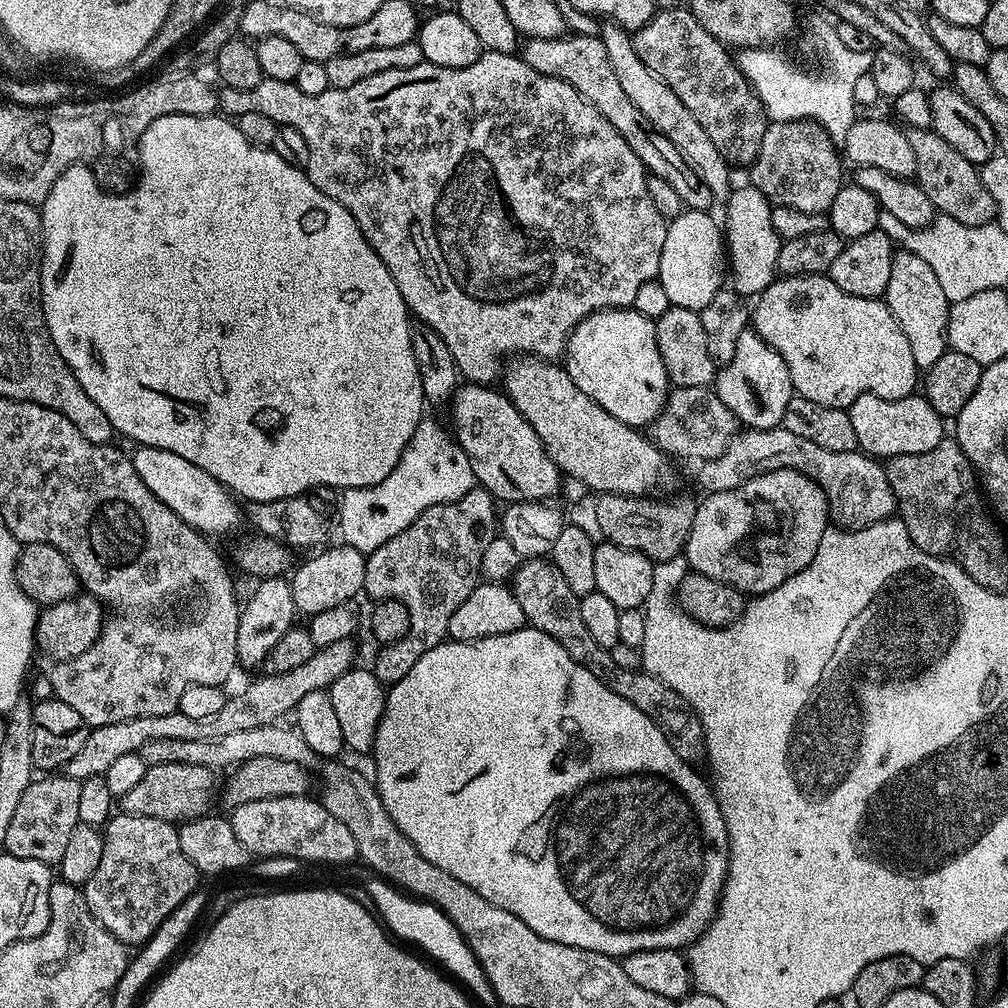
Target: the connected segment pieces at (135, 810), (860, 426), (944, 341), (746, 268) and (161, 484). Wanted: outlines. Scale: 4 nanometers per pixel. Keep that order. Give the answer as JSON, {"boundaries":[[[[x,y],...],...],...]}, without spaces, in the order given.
{"boundaries":[[[[182,762],[148,767],[146,774],[142,774],[142,782],[118,798],[119,811],[126,815],[141,815],[142,818],[158,818],[173,826],[186,820],[197,820],[199,816],[209,815],[208,803],[218,792],[216,776],[217,773],[206,766],[186,766]]],[[[863,392],[854,398],[852,405],[846,410],[850,414],[850,422],[854,425],[854,434],[858,438],[859,451],[873,458],[891,458],[898,454],[926,454],[926,450],[934,450],[938,442],[945,439],[945,421],[930,406],[923,395],[913,394],[906,398],[878,398],[869,392]]],[[[903,250],[897,251],[892,257],[890,282],[886,282],[886,290],[882,299],[888,305],[890,314],[894,314],[898,326],[902,326],[902,334],[906,334],[906,342],[910,342],[910,351],[914,353],[914,362],[917,369],[927,370],[930,366],[934,366],[934,362],[938,362],[938,358],[942,358],[942,354],[949,351],[948,309],[950,301],[945,291],[942,290],[937,275],[922,258],[916,257],[914,253]]],[[[744,184],[744,187],[735,187],[729,193],[724,207],[724,242],[733,278],[731,289],[742,298],[757,297],[772,284],[777,275],[776,266],[782,241],[772,227],[772,204],[758,189],[751,184]]],[[[143,446],[135,449],[130,459],[134,470],[146,482],[146,486],[153,494],[162,501],[178,518],[185,520],[191,528],[195,528],[201,536],[213,538],[212,536],[224,536],[232,532],[242,524],[242,508],[237,497],[233,496],[224,485],[220,484],[210,474],[206,474],[194,462],[186,462],[179,454],[170,454],[170,450],[158,450],[157,448],[146,448]]]]}

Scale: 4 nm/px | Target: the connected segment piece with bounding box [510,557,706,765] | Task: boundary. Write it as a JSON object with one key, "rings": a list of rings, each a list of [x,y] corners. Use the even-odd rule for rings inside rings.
{"rings":[[[529,557],[519,566],[519,569],[510,581],[512,593],[518,598],[518,606],[522,606],[525,621],[531,627],[542,630],[554,638],[578,662],[578,666],[586,666],[598,682],[610,686],[614,694],[622,694],[626,702],[634,702],[650,722],[654,722],[666,734],[666,742],[670,742],[670,750],[678,754],[690,765],[695,765],[696,760],[703,761],[706,753],[704,751],[704,731],[702,722],[698,714],[688,703],[678,690],[670,690],[666,682],[654,678],[654,674],[645,672],[640,668],[634,670],[622,670],[618,662],[614,662],[611,651],[598,642],[594,642],[594,637],[584,625],[582,619],[582,610],[580,609],[580,597],[574,594],[574,590],[566,583],[566,578],[559,573],[558,568],[554,566],[551,559],[547,557]]]}

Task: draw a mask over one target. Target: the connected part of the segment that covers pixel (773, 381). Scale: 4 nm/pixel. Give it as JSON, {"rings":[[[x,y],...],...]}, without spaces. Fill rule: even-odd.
{"rings":[[[749,326],[738,334],[734,358],[717,371],[714,390],[726,406],[736,415],[737,421],[748,428],[779,428],[784,423],[786,406],[794,395],[790,370],[780,355]]]}

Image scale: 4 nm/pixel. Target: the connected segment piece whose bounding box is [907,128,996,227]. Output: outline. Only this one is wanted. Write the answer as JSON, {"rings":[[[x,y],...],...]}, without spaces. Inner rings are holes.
{"rings":[[[910,128],[907,134],[910,147],[914,150],[915,183],[926,190],[926,198],[930,198],[937,213],[954,218],[968,227],[993,223],[996,220],[996,203],[994,198],[990,198],[986,186],[982,186],[979,167],[962,158],[936,132],[927,128]]]}

